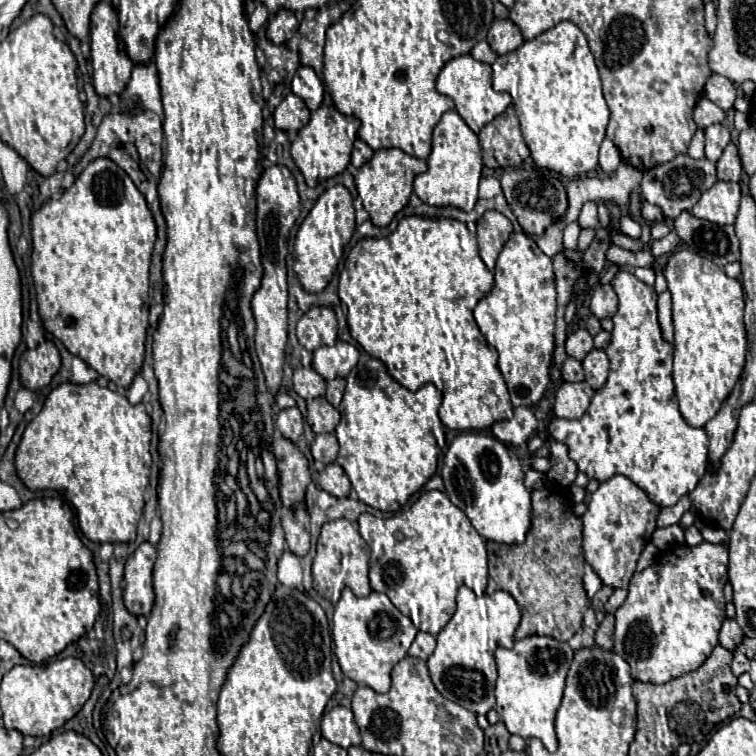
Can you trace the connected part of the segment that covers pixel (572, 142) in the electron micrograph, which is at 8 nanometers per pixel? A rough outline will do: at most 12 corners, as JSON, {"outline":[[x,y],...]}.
{"outline":[[582,30],[492,64],[536,166],[598,166],[610,118]]}

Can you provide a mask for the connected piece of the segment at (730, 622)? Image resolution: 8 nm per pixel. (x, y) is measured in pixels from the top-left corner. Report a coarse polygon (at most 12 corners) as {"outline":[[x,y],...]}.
{"outline":[[734,618],[720,630],[720,646],[734,652],[744,640]]}

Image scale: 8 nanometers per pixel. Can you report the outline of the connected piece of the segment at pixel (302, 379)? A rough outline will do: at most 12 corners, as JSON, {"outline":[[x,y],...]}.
{"outline":[[312,368],[294,370],[294,392],[324,396],[326,382]]}

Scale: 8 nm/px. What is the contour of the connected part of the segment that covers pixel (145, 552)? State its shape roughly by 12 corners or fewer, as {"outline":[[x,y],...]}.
{"outline":[[144,542],[124,570],[124,606],[148,616],[154,606],[156,548]]}

